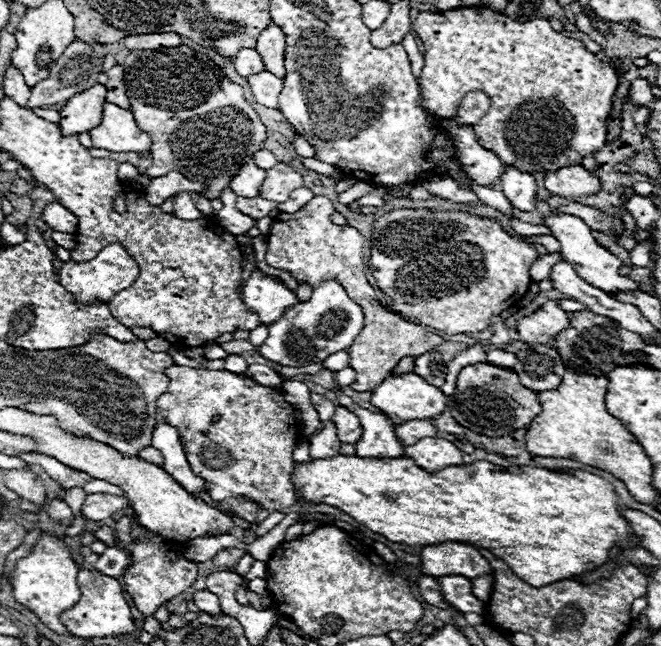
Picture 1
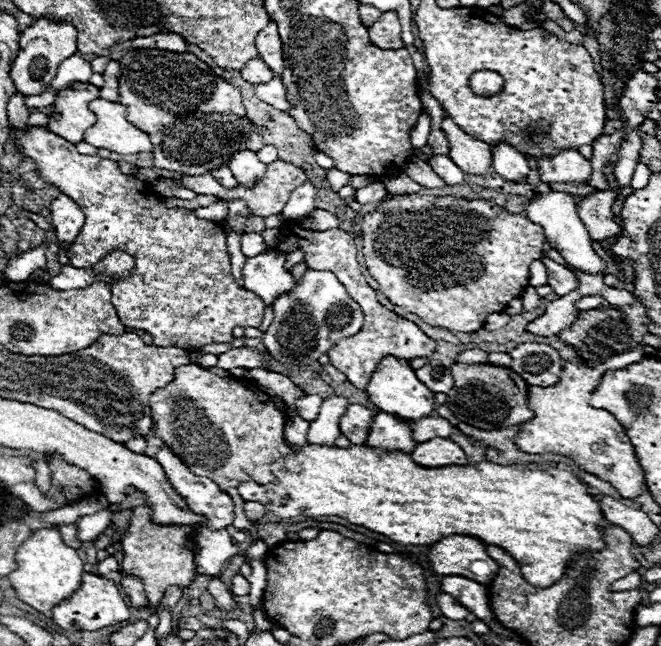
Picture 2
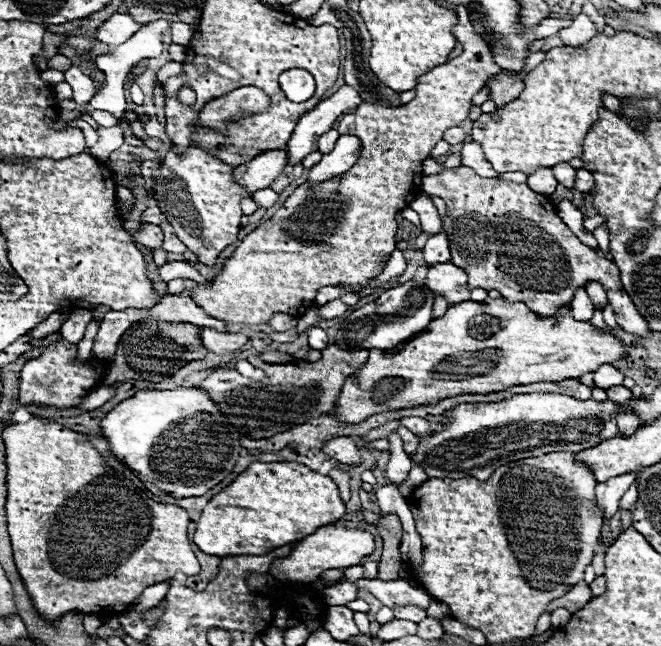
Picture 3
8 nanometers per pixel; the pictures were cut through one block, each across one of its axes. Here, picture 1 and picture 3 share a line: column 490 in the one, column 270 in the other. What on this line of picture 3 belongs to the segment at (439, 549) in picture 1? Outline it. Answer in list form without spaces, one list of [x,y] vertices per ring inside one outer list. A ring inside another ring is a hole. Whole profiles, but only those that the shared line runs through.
[[[330,524],[330,526],[322,526],[314,534],[300,540],[288,558],[274,560],[274,564],[270,566],[270,574],[280,582],[300,582],[300,584],[314,582],[314,578],[318,578],[322,572],[330,568],[358,566],[364,556],[372,556],[372,554],[374,554],[374,536],[370,532],[360,528]]]

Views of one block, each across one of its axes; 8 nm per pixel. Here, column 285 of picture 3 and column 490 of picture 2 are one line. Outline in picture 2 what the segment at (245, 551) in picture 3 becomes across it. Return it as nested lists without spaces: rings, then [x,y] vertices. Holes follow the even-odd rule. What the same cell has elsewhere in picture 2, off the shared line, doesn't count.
[[[352,444],[350,448],[338,446],[314,446],[304,450],[292,448],[292,454],[280,458],[274,464],[274,486],[260,486],[256,482],[244,482],[238,492],[248,502],[260,502],[268,512],[280,518],[306,516],[340,516],[352,524],[364,526],[372,532],[384,534],[398,544],[434,544],[446,536],[472,536],[488,546],[504,548],[518,564],[528,584],[546,588],[558,582],[574,554],[604,550],[602,526],[604,512],[590,494],[590,486],[584,484],[568,466],[558,464],[512,464],[500,466],[482,462],[478,466],[444,466],[424,468],[416,464],[410,454],[384,452],[378,448],[366,448]]]

